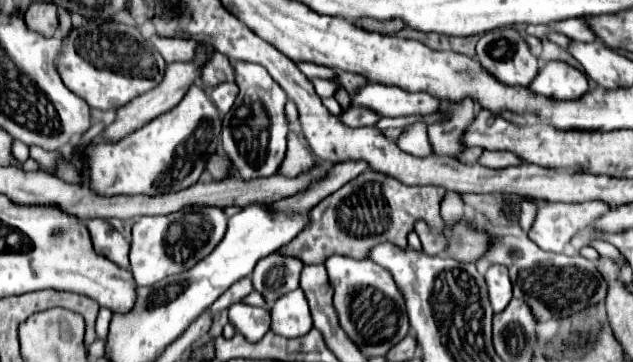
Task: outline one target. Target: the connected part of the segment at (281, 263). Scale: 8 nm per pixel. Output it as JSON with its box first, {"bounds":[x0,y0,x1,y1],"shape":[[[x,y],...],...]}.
{"bounds":[252,251,304,305],"shape":[[[274,251],[270,253],[270,257],[264,257],[254,267],[252,273],[254,289],[260,291],[266,297],[266,301],[272,305],[280,295],[290,293],[298,287],[302,267],[304,265],[302,261],[298,261],[298,257],[286,257]]]}

